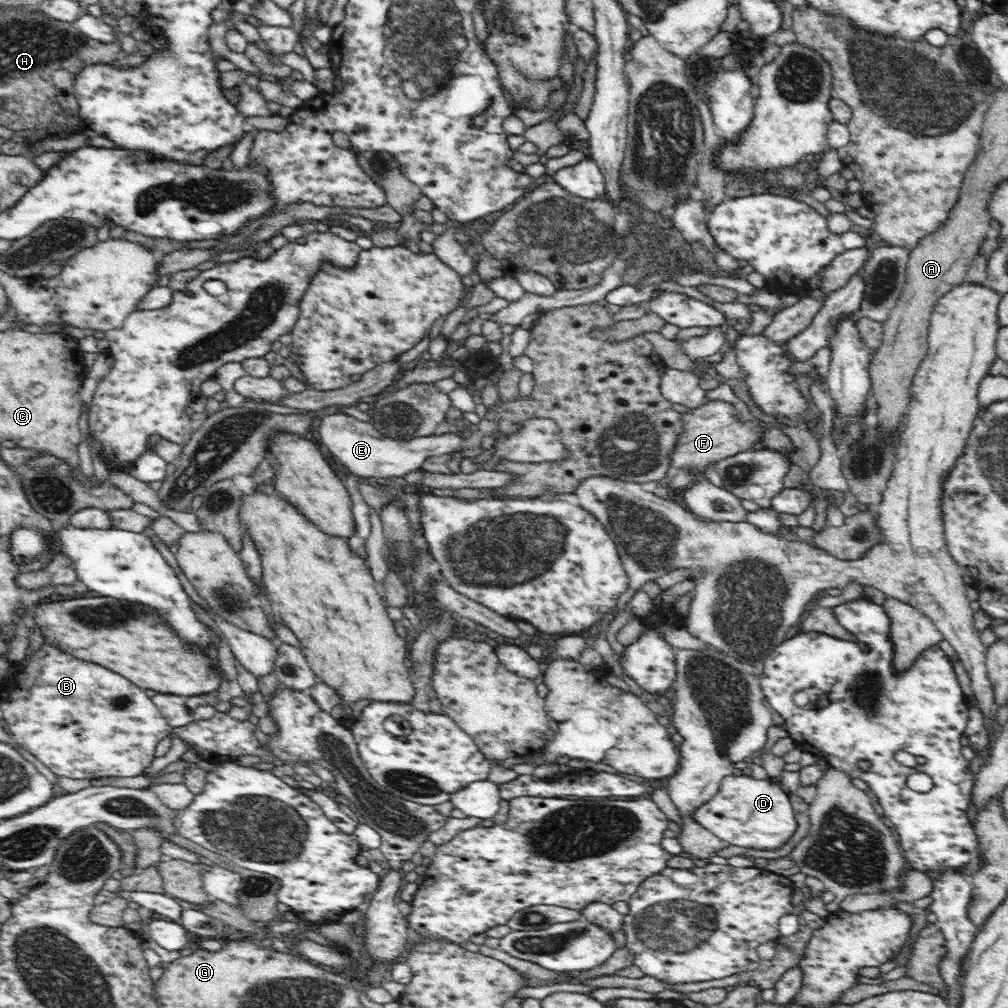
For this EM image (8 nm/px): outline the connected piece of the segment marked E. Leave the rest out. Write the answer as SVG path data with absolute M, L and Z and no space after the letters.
M333 411L322 418L318 434L319 443L324 444L351 474L358 477L404 478L413 471L422 470L424 461L431 456L454 453L462 446L462 438L451 433L399 442L382 435L371 423Z

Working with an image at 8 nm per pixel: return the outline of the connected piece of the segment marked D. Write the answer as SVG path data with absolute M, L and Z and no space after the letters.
M750 775L725 776L717 794L694 810L692 817L724 842L754 850L778 850L794 836L798 826L790 796L778 781L770 777L758 780Z

